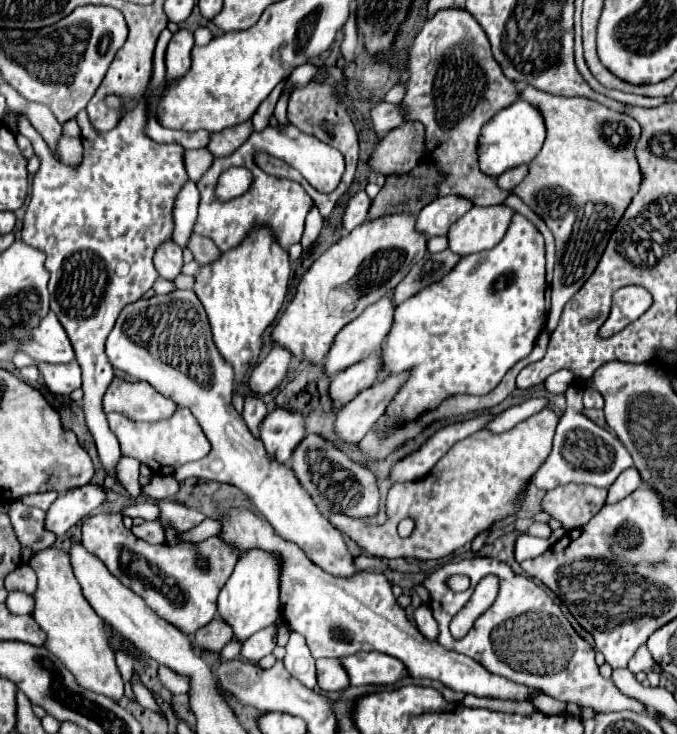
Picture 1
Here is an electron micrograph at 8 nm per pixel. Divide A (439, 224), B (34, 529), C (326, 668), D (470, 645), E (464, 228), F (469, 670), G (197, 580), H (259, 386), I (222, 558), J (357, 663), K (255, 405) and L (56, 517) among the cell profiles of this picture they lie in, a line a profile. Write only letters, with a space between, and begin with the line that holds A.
A
B
C
D
E
F
G I
H
J
K
L

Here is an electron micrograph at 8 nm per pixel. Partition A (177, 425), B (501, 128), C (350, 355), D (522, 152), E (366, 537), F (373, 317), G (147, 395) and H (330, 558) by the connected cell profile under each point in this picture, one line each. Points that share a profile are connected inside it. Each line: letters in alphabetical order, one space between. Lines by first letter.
A
B D
C F
E
G
H

